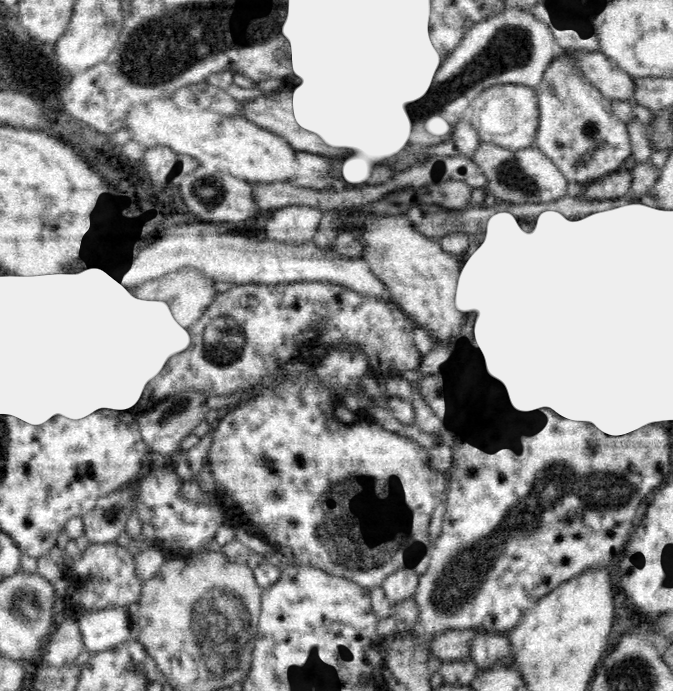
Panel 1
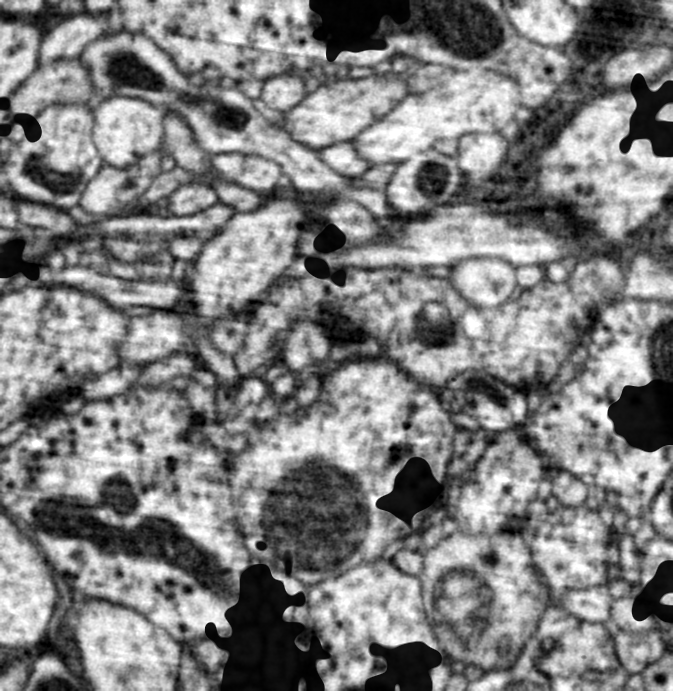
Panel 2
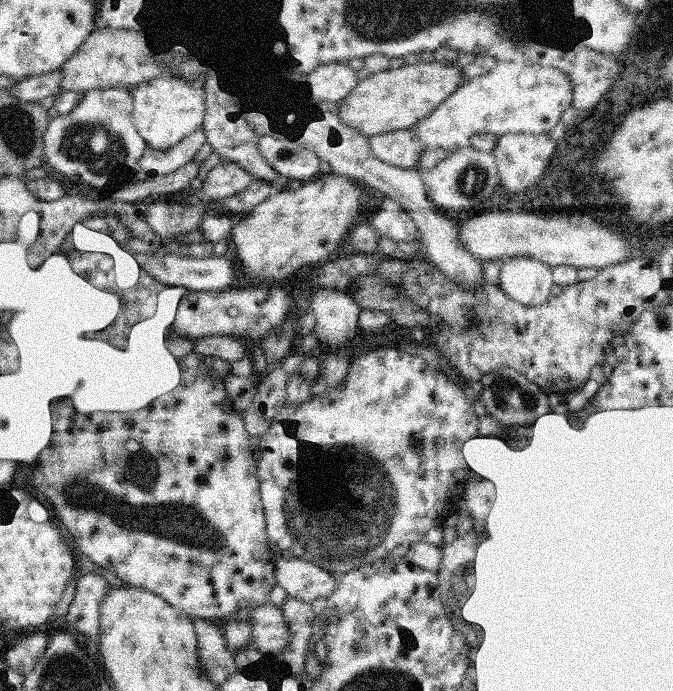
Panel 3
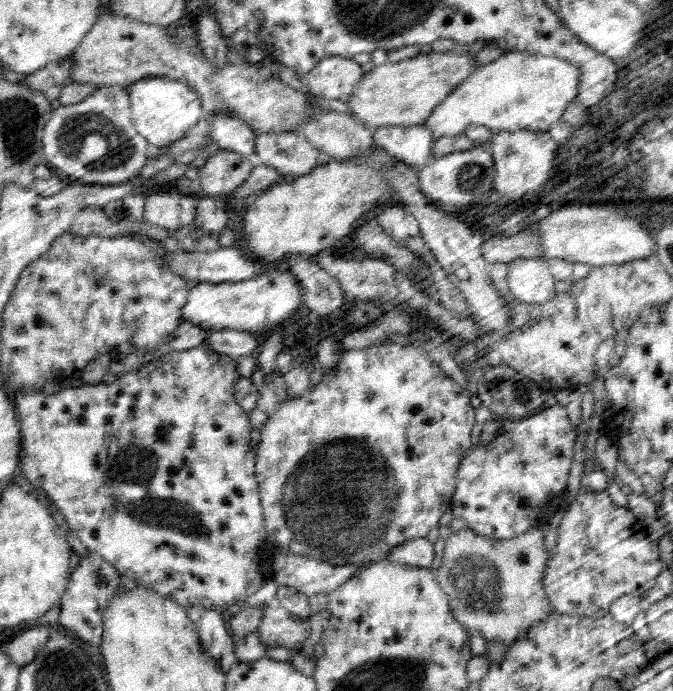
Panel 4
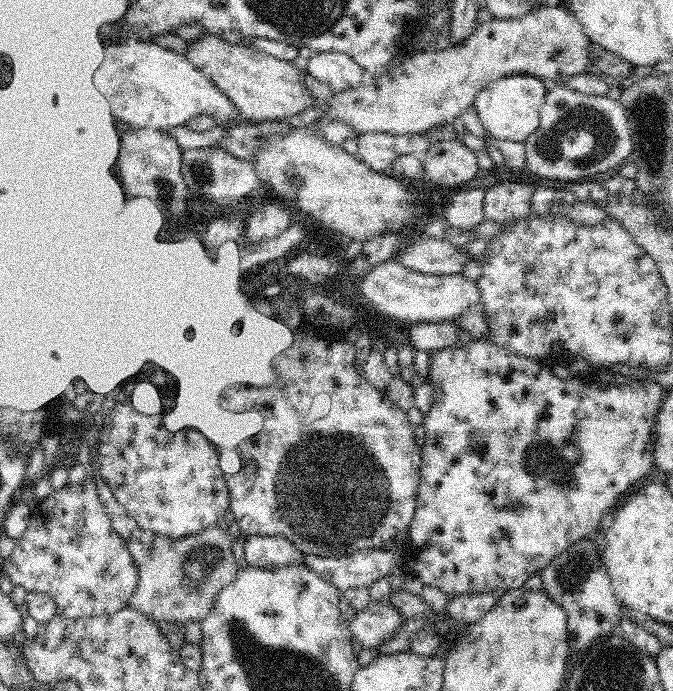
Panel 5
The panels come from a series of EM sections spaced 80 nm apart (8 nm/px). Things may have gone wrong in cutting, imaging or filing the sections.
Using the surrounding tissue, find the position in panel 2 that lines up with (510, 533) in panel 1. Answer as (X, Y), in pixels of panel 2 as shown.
(167, 550)

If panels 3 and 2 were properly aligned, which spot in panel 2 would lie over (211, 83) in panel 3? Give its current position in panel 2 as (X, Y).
(166, 96)

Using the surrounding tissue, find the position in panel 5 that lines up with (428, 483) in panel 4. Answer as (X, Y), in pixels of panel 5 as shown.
(244, 483)

